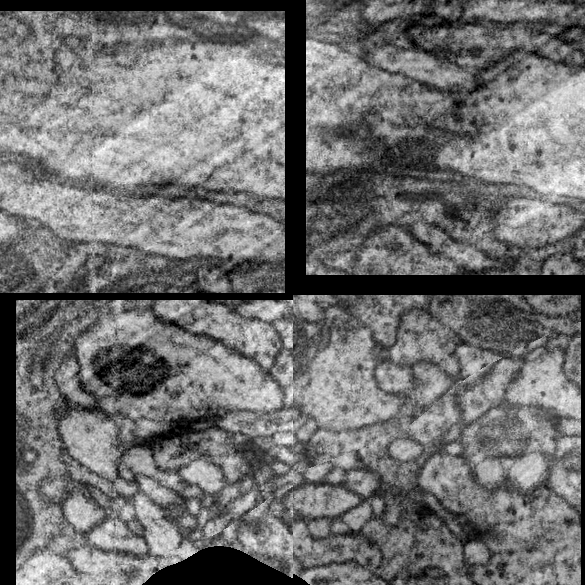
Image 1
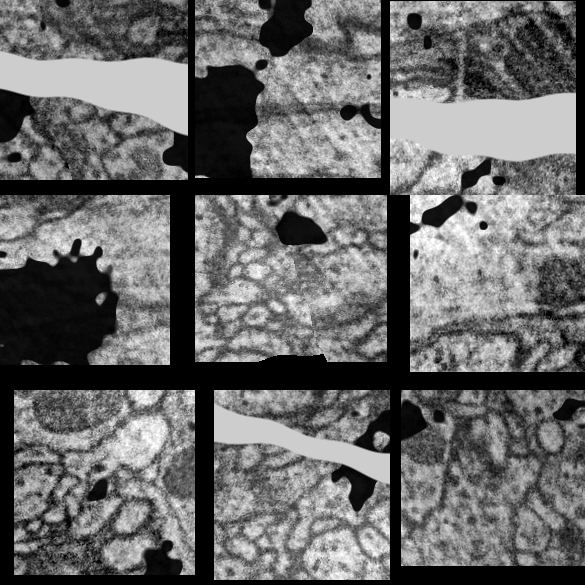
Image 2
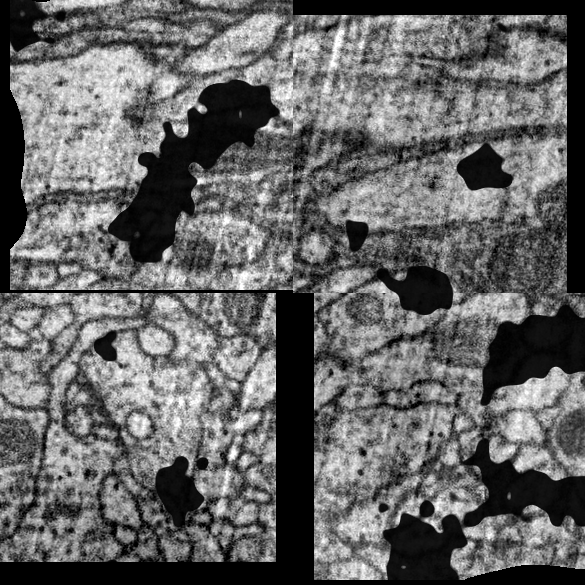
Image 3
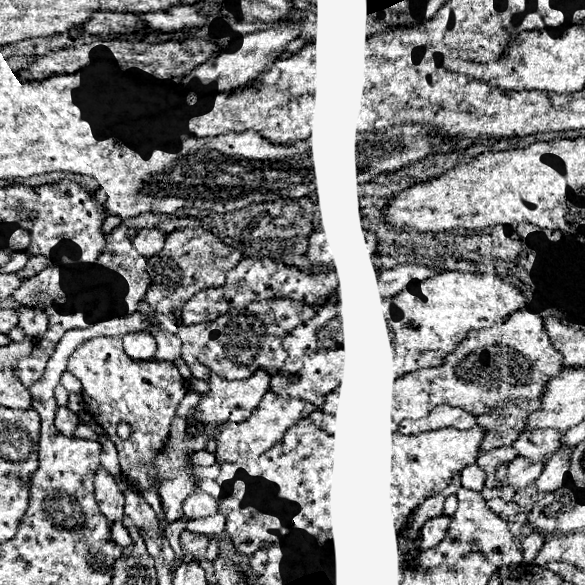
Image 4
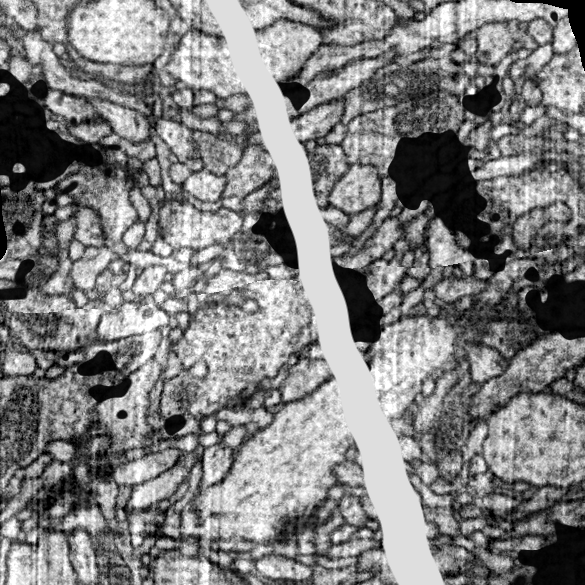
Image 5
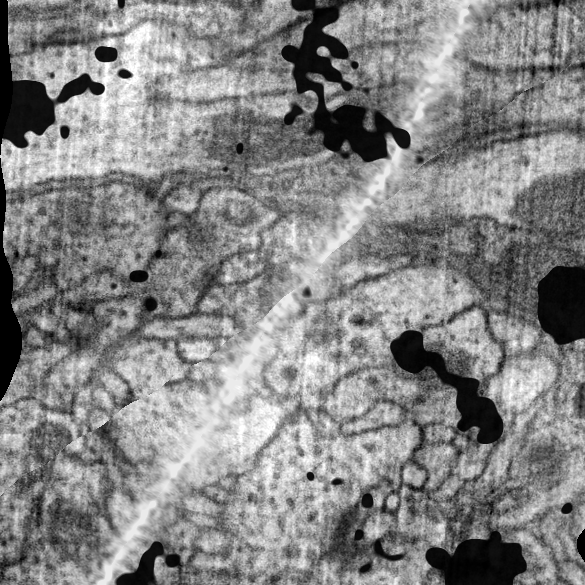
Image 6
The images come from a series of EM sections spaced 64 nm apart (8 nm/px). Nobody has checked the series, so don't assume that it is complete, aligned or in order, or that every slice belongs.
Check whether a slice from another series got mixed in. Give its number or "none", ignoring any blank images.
5

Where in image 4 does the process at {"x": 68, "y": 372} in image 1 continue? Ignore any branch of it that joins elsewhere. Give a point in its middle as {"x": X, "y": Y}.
{"x": 576, "y": 346}

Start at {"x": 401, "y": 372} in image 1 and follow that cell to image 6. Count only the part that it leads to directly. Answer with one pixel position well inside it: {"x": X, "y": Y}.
{"x": 200, "y": 350}

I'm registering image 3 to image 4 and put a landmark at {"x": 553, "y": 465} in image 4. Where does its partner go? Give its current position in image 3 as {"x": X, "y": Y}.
{"x": 532, "y": 439}

